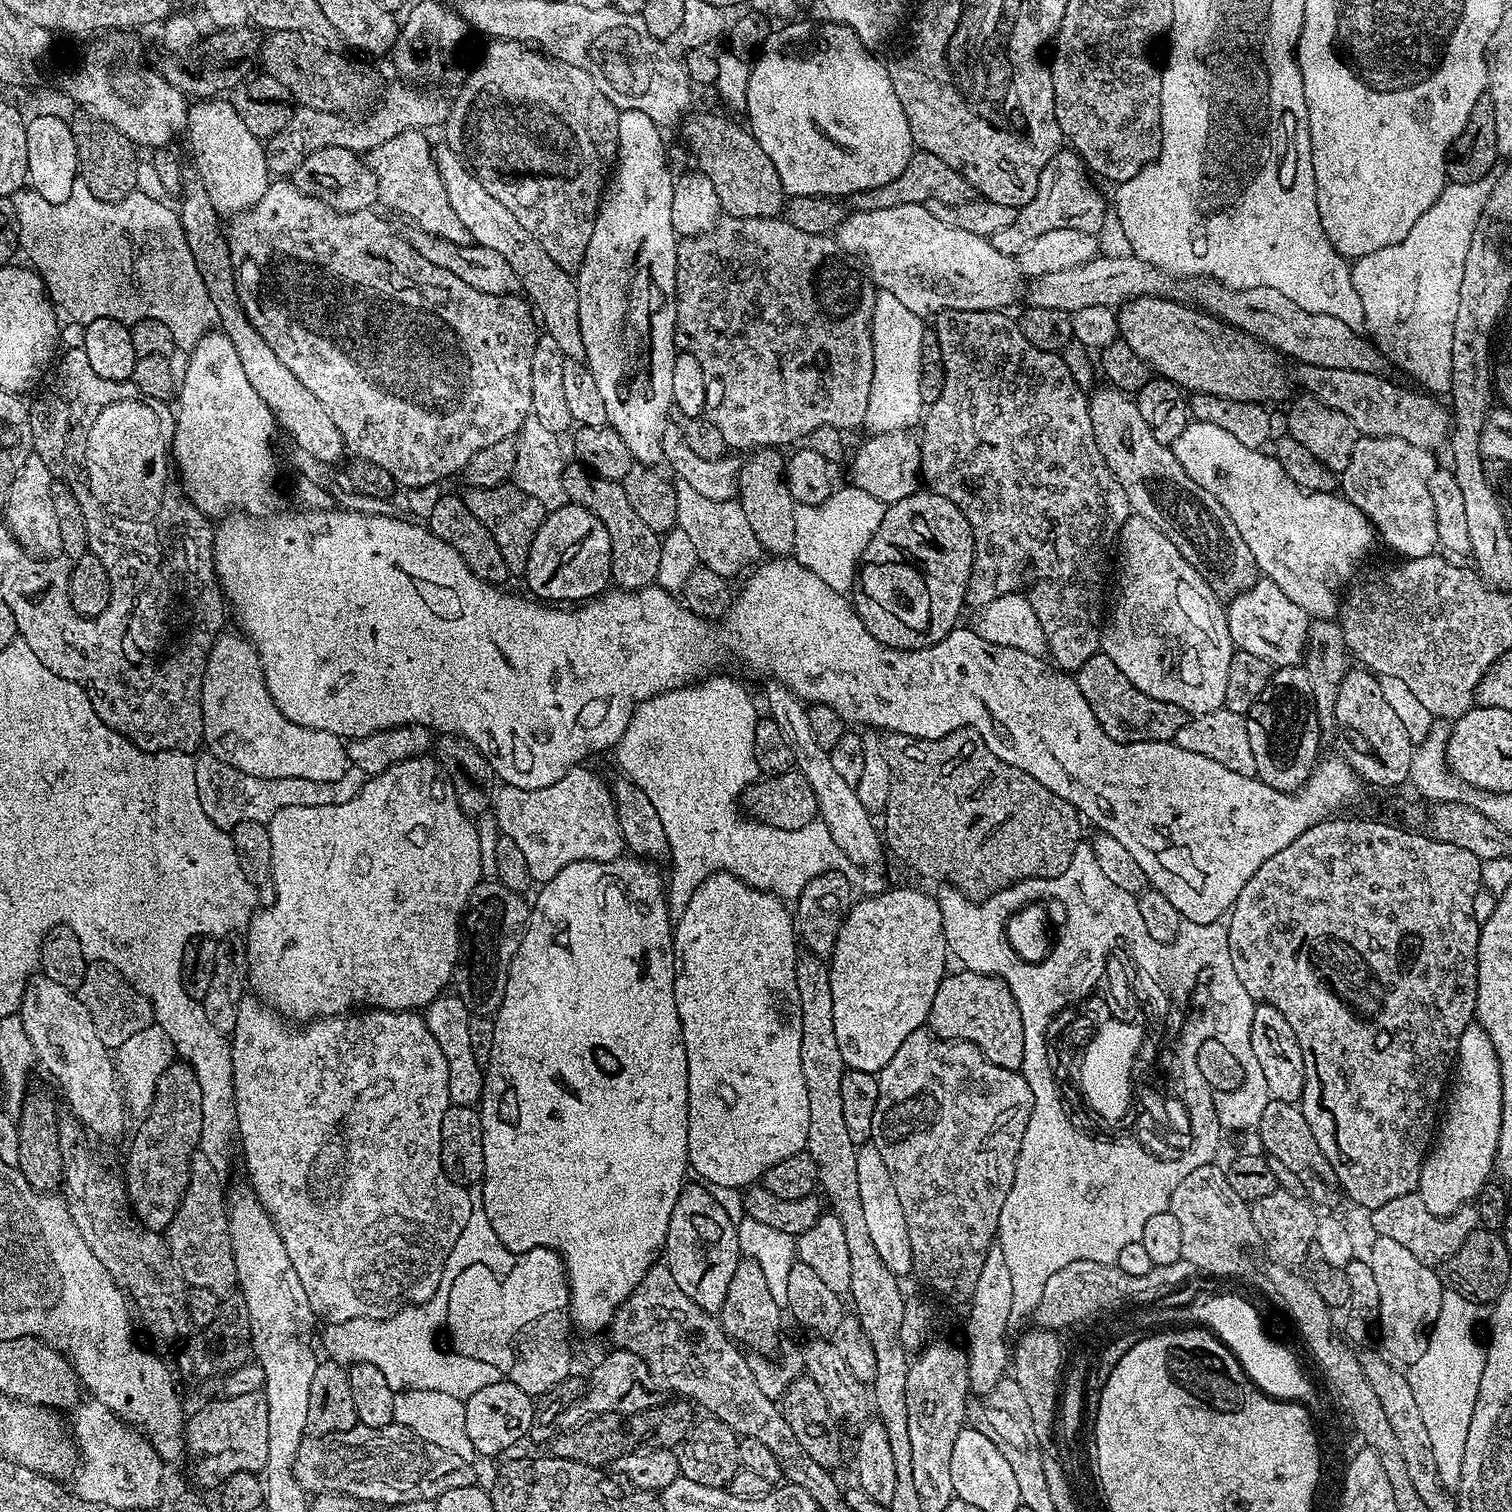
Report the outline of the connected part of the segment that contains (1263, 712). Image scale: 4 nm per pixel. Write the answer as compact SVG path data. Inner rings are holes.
M1302 666L1276 668L1266 690L1262 690L1258 702L1254 702L1254 706L1247 712L1246 719L1250 730L1251 749L1254 750L1257 762L1256 776L1266 782L1266 786L1274 786L1274 790L1299 793L1304 783L1312 777L1312 769L1316 767L1321 755L1319 752L1322 733L1318 710L1314 706L1314 686L1310 686L1310 674Z

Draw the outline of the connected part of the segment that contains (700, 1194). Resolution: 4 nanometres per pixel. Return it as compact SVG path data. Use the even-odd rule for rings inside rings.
M689 1183L680 1189L678 1202L674 1202L674 1210L670 1214L668 1236L664 1239L666 1263L670 1274L674 1274L674 1282L678 1282L678 1290L690 1298L702 1310L713 1314L719 1313L722 1302L726 1302L726 1289L730 1286L730 1278L734 1276L737 1262L742 1258L740 1243L736 1237L736 1224L728 1217L728 1212L707 1192L707 1187L699 1183Z

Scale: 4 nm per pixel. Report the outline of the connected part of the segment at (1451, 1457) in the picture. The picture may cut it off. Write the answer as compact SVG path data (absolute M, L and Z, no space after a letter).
M1445 1290L1442 1294L1442 1310L1438 1310L1438 1318L1436 1325L1432 1327L1428 1333L1428 1341L1426 1342L1426 1354L1422 1354L1422 1358L1418 1358L1418 1362L1407 1365L1406 1375L1410 1382L1410 1390L1414 1390L1414 1402L1418 1402L1418 1411L1422 1414L1422 1422L1426 1422L1426 1430L1430 1434L1430 1446L1434 1446L1434 1466L1438 1470L1438 1478L1440 1485L1445 1490L1456 1490L1460 1486L1460 1475L1462 1474L1462 1454L1466 1454L1466 1434L1470 1434L1470 1418L1474 1418L1474 1402L1478 1402L1478 1386L1482 1382L1482 1370L1486 1366L1486 1348L1476 1337L1476 1331L1480 1328L1480 1319L1486 1316L1485 1309L1479 1304L1475 1304L1470 1298L1462 1298L1462 1294Z

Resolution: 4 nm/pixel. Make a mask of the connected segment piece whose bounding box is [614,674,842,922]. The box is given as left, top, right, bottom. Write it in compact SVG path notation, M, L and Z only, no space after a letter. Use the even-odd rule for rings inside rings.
M709 675L695 684L685 684L683 688L675 688L669 692L663 692L646 702L642 702L634 710L630 722L622 734L622 738L616 743L614 749L616 760L620 763L621 770L624 771L621 773L627 779L634 781L638 786L638 790L642 790L642 794L646 794L646 798L650 798L650 803L654 805L654 810L658 813L658 818L662 822L662 830L666 830L668 856L670 861L672 860L672 877L667 877L666 895L668 898L668 917L673 922L682 918L684 907L690 902L694 890L706 877L713 876L716 872L729 872L731 876L736 876L742 883L749 884L751 888L757 888L759 892L776 894L792 892L791 894L798 894L810 881L818 878L818 874L839 869L841 867L840 862L842 863L839 847L834 844L830 830L827 829L827 826L819 818L810 821L809 824L802 826L798 830L782 830L778 826L770 826L764 823L764 821L755 818L740 820L741 809L738 805L741 803L744 791L750 785L755 784L762 776L758 762L754 758L754 730L756 729L758 713L756 713L756 704L752 701L751 694L738 681L730 680L728 677L720 675Z

